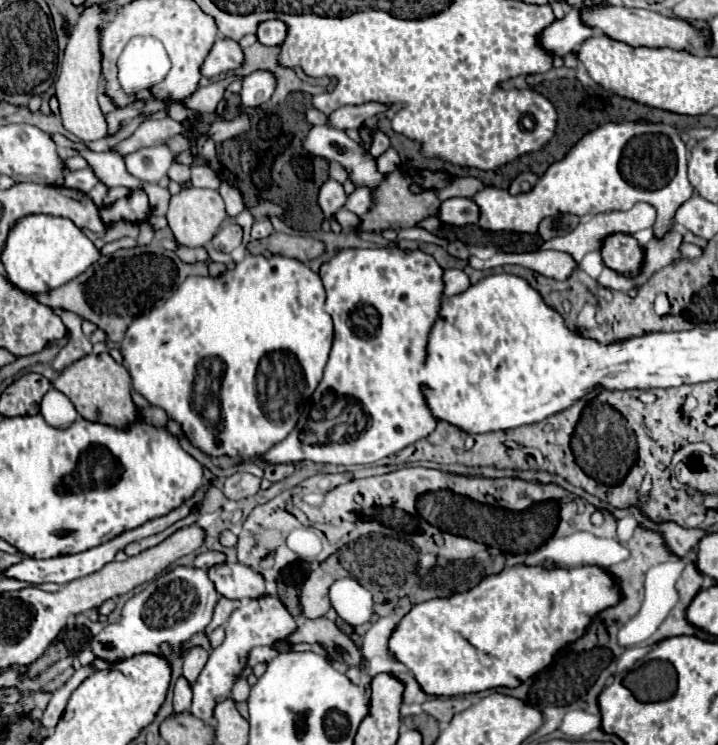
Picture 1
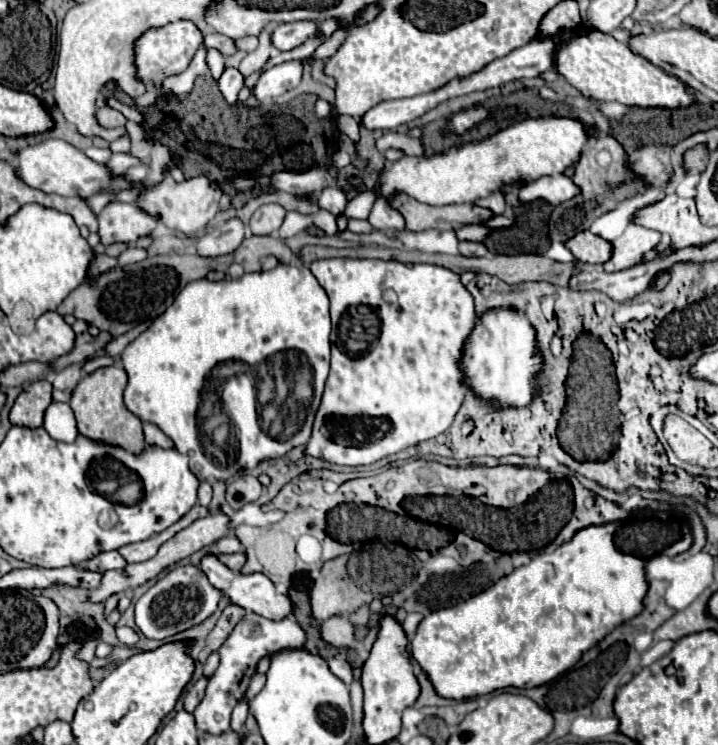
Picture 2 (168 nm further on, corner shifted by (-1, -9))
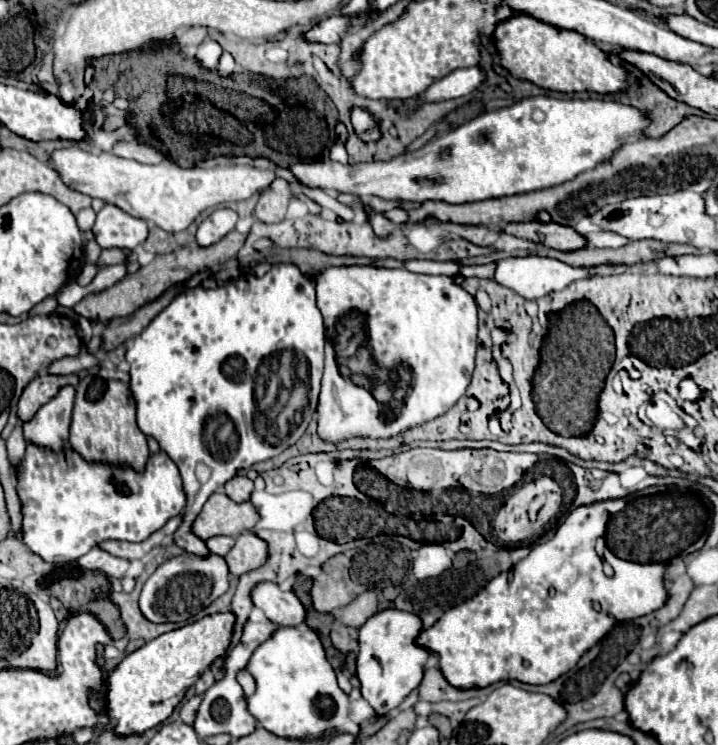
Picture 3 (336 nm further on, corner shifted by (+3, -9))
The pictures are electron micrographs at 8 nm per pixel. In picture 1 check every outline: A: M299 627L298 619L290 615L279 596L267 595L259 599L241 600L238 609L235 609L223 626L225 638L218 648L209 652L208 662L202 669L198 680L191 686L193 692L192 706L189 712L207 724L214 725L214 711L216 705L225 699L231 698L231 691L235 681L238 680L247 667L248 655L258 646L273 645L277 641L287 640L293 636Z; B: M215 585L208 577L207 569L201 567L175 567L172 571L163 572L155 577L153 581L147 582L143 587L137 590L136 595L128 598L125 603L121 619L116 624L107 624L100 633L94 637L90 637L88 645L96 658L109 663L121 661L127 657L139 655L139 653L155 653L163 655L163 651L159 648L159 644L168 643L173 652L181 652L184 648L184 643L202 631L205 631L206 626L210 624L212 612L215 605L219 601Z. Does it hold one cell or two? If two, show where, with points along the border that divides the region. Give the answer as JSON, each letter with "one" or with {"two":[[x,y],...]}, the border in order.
{"A":"one","B":"one"}

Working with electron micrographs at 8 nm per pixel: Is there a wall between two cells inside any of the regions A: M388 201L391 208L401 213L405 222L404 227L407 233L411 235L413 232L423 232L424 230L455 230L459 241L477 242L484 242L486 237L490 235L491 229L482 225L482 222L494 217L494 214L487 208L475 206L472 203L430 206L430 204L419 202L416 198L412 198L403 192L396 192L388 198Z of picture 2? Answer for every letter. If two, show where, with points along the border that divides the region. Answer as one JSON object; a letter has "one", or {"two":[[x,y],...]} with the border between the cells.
{"A":{"two":[[481,225],[463,224],[454,229]]}}

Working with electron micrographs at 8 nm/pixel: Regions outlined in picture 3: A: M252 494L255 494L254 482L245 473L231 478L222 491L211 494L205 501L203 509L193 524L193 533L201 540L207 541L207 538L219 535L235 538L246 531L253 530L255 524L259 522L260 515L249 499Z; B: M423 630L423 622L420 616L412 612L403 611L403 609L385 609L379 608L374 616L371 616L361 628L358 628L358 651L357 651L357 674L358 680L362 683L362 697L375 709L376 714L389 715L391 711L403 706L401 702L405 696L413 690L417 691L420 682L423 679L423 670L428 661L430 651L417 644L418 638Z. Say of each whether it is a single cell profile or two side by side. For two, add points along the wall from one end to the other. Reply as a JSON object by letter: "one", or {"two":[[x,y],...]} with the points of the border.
{"A":{"two":[[222,491],[232,500],[238,502],[248,499]]},"B":"one"}

